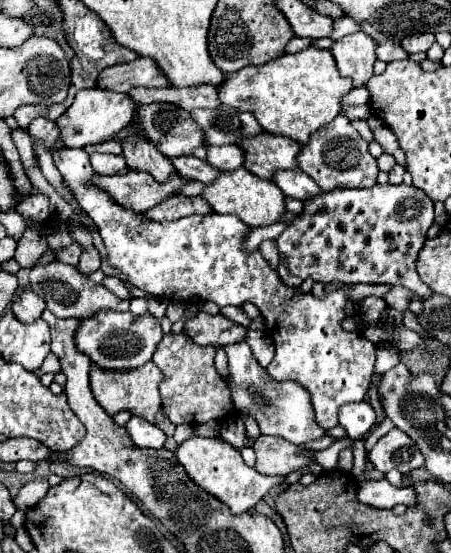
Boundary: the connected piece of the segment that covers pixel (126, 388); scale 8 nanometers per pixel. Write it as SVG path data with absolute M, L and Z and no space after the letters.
M154 362L142 364L142 368L134 368L134 372L102 372L102 368L90 370L90 386L98 404L114 416L120 410L128 410L132 414L144 416L148 422L154 422L154 414L160 408L160 392L158 384L164 380L162 370L156 368Z

